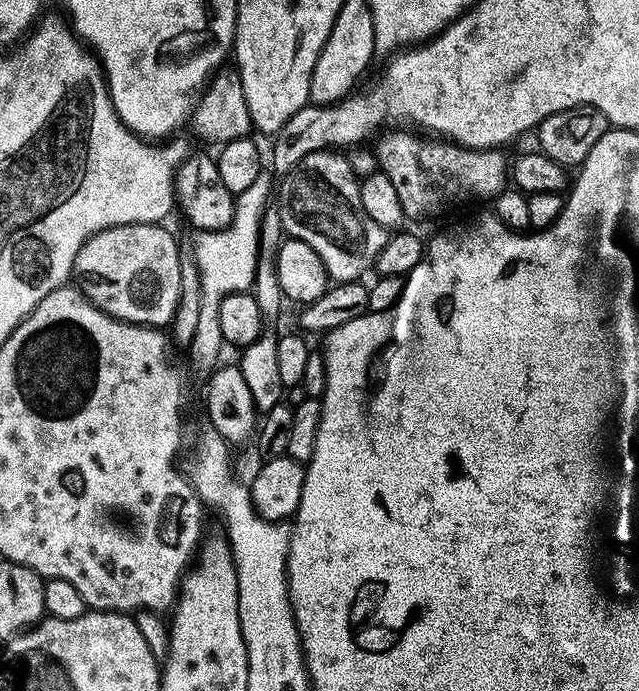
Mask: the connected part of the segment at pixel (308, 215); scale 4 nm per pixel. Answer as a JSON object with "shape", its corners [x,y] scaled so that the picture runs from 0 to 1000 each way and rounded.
{"shape":[[[520,217],[487,220],[479,229],[468,232],[457,247],[443,256],[444,292],[437,297],[440,315],[444,321],[444,334],[459,347],[479,350],[504,373],[515,401],[531,410],[562,407],[568,394],[582,394],[588,375],[604,356],[610,336],[609,331],[592,327],[585,315],[579,315],[545,284],[538,284],[538,259],[548,255],[546,236],[537,224]]]}

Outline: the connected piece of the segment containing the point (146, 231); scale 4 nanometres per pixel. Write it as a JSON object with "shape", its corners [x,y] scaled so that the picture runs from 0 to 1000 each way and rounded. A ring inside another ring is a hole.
{"shape":[[[194,324],[167,330],[131,353],[119,370],[124,415],[150,446],[182,463],[261,473],[283,431],[282,370],[274,344],[254,324]]]}

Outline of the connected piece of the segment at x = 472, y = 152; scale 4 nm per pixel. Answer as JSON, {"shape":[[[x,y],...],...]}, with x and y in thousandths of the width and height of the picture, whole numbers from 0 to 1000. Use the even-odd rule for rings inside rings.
{"shape":[[[645,188],[603,190],[587,208],[585,221],[593,247],[610,258],[610,263],[617,263],[617,275],[623,279],[629,304],[640,320],[657,318],[662,313],[682,313],[687,307],[698,305],[706,295],[726,295],[731,289],[768,291],[789,276],[798,260],[797,227],[789,227],[790,221],[775,214],[725,214],[721,208],[706,207],[693,200],[671,200]]]}

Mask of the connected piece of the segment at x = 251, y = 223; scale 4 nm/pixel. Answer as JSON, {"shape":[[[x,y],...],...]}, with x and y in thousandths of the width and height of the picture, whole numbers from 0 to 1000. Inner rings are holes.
{"shape":[[[410,249],[404,258],[397,260],[396,268],[390,274],[371,279],[368,285],[366,315],[362,318],[355,330],[347,334],[308,334],[304,347],[304,360],[300,369],[308,379],[311,397],[315,398],[316,423],[313,428],[313,450],[310,456],[310,467],[307,480],[304,480],[302,492],[294,502],[297,521],[304,525],[305,533],[313,538],[327,540],[336,537],[343,528],[341,518],[346,507],[351,507],[351,485],[346,475],[346,440],[363,424],[376,424],[390,421],[397,411],[399,397],[402,391],[402,376],[405,370],[405,344],[407,327],[412,315],[412,307],[421,297],[423,272],[426,269],[418,250]]]}

